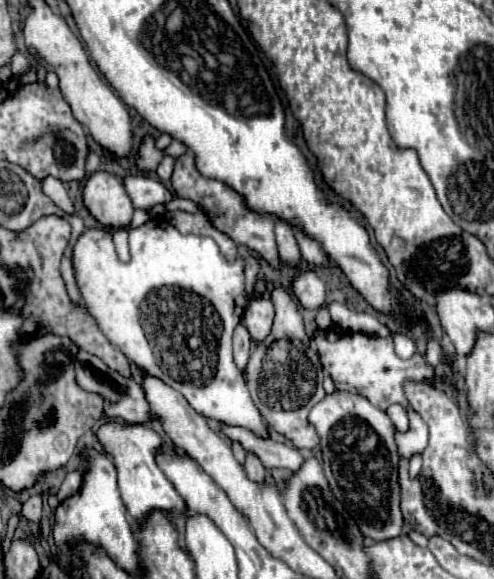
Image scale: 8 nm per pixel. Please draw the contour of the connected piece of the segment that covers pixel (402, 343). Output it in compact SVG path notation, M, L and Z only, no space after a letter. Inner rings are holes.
M392 334L392 340L394 340L394 348L396 348L396 354L400 356L400 358L410 358L414 352L416 352L416 348L412 348L412 352L410 352L410 340L408 340L408 336L404 336L404 334Z

